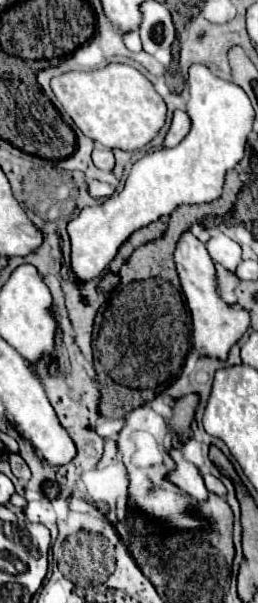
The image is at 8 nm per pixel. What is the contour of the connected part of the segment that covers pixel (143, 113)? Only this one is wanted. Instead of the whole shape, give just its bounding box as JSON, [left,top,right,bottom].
[52,63,166,149]

